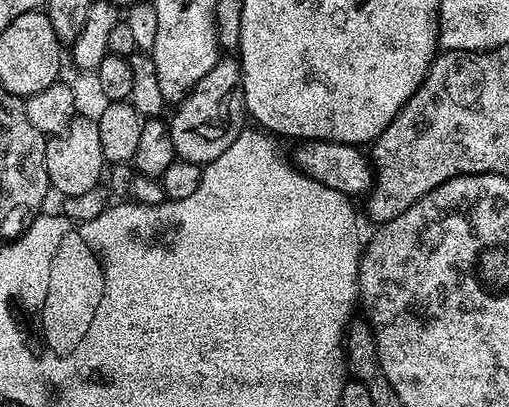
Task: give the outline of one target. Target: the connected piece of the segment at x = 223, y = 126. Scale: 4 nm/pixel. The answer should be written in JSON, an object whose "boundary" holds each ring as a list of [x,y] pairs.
{"boundary":[[[222,58],[200,82],[185,96],[177,101],[174,117],[169,117],[170,133],[172,134],[172,146],[177,159],[187,160],[193,164],[203,166],[210,164],[244,130],[242,123],[247,123],[248,113],[246,99],[242,89],[242,70],[239,61],[234,58]]]}

